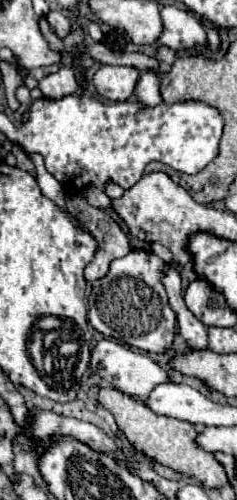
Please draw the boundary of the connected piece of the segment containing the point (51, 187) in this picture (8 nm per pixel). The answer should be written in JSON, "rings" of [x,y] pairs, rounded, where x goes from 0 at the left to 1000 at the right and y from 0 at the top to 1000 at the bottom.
{"rings":[[[131,308],[122,312],[131,316],[131,324],[148,328],[148,336],[156,336],[156,368],[165,368],[165,376],[173,376],[173,384],[207,396],[207,400],[232,400],[232,408],[249,408],[257,416],[274,412],[274,380],[266,380],[266,372],[190,340],[190,324],[181,324],[181,312],[173,308]]]}

